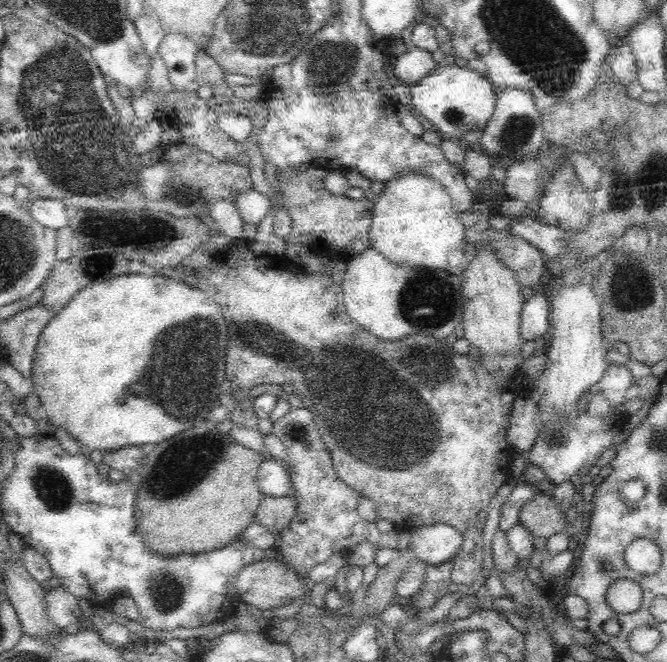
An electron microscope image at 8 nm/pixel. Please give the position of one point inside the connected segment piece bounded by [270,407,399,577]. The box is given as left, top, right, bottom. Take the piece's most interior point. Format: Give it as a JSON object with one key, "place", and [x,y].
{"place":[326,521]}

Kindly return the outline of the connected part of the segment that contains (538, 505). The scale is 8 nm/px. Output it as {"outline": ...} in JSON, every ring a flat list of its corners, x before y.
{"outline":[[538,491,520,508,519,522,533,536,545,537,565,531,568,524,566,516,556,505,554,497]]}

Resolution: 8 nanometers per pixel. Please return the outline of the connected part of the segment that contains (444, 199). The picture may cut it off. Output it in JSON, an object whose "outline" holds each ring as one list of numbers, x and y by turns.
{"outline":[[420,173,399,174,384,183,382,192,374,201,370,230,363,244,374,247,396,265,446,269,450,274,461,276,476,250,474,250,475,246,466,240,459,212,454,210,452,197,446,189,442,188,442,184]]}

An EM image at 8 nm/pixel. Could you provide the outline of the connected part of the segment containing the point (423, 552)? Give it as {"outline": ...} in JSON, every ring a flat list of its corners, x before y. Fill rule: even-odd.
{"outline":[[444,523,432,526,412,527,407,546,414,551,416,560,436,566,456,556,463,543,463,536,458,529]]}

